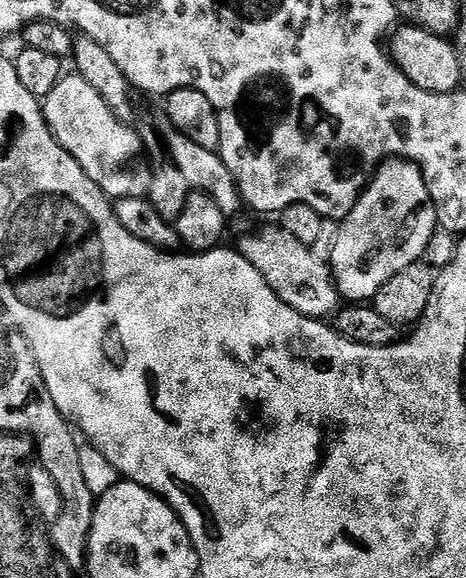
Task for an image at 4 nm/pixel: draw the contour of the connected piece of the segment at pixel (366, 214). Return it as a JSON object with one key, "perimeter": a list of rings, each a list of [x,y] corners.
{"perimeter":[[[389,158],[376,168],[368,188],[360,195],[354,209],[339,224],[340,232],[332,243],[330,266],[336,279],[336,288],[340,291],[341,300],[352,305],[364,305],[375,300],[377,293],[392,277],[402,273],[410,265],[425,258],[430,237],[438,230],[436,210],[430,197],[424,175],[415,163],[406,159]]]}

